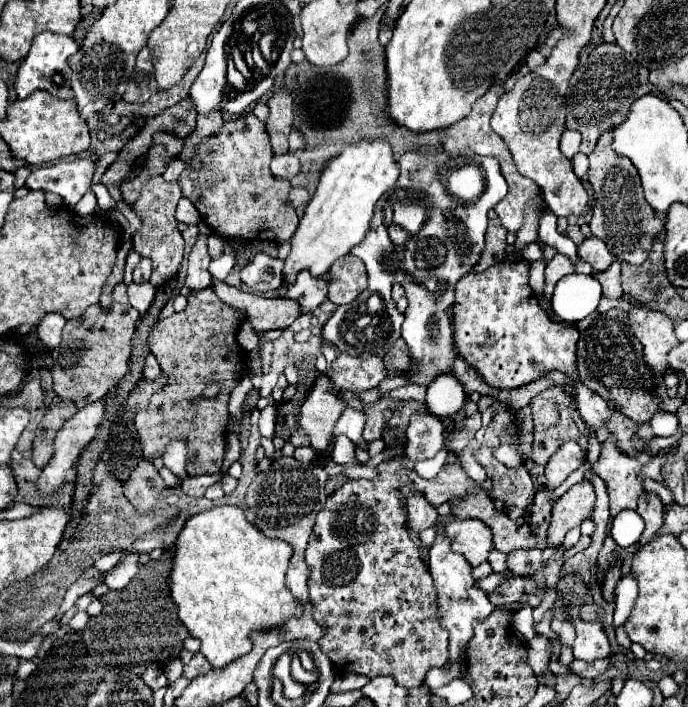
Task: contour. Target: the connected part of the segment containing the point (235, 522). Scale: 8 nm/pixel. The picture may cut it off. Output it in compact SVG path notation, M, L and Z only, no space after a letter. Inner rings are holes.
M236 505L212 507L204 513L192 515L182 531L178 533L172 571L170 571L170 597L178 607L178 617L186 625L192 637L202 641L200 651L210 661L212 667L224 667L230 661L252 649L248 635L260 629L272 629L282 625L288 617L300 615L302 609L296 599L288 593L284 585L284 575L288 561L292 557L292 547L278 539L264 537Z

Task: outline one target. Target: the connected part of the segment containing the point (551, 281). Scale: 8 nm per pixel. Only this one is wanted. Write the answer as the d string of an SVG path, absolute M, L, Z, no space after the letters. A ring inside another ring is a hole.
M560 253L554 255L554 259L546 265L546 275L544 275L544 279L546 279L544 297L546 297L546 299L552 297L552 291L554 291L556 281L560 281L560 279L562 279L564 275L568 275L568 273L574 273L570 259L564 257L564 255L560 255Z

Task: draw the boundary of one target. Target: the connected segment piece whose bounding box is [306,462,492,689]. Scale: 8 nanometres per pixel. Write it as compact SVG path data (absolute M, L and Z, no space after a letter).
M458 462L446 463L436 479L422 479L416 475L416 471L406 469L400 463L384 463L378 467L378 471L380 475L372 481L346 481L328 497L324 509L318 513L306 549L306 563L310 569L308 591L312 615L324 629L324 637L318 641L318 645L338 669L366 677L390 675L398 685L412 689L422 685L428 669L442 667L448 661L448 633L438 623L438 605L432 577L420 559L418 547L410 541L404 527L406 495L410 491L420 491L425 493L424 496L433 507L438 507L444 501L464 493L474 493L480 489L490 491L492 483L488 479L484 485L476 485L462 471Z

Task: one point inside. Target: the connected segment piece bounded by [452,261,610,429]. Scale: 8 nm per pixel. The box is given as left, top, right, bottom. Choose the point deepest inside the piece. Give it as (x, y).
(500, 330)

